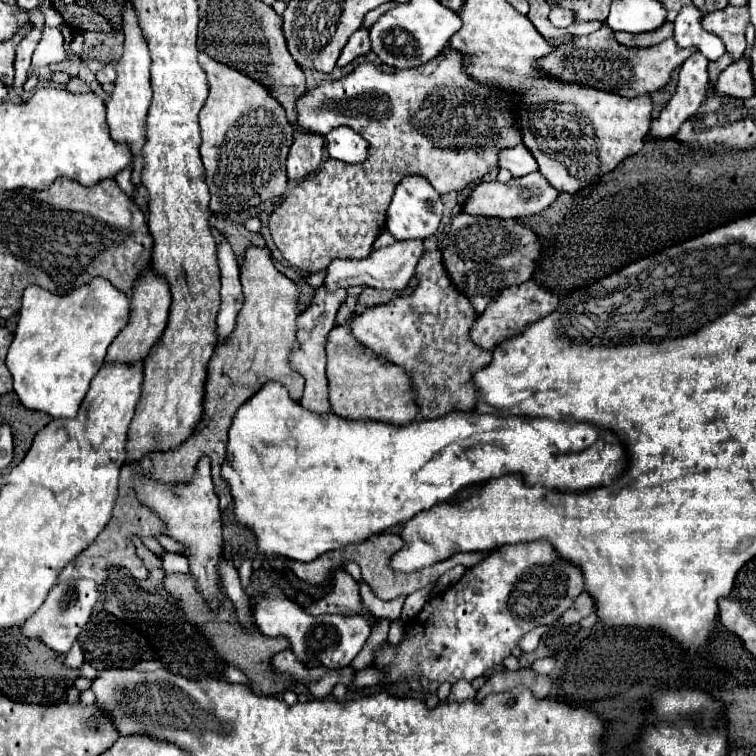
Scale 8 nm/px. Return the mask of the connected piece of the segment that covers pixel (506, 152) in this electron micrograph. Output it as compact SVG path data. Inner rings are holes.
M516 144L498 152L498 168L508 170L512 176L526 176L530 172L536 172L538 164L524 144Z

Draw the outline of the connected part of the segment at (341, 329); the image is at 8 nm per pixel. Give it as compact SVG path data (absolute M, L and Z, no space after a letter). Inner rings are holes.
M348 324L336 326L328 334L328 382L330 382L330 404L332 412L346 418L370 418L386 424L404 426L418 416L418 404L414 402L412 378L396 364L376 356L368 346L358 342Z

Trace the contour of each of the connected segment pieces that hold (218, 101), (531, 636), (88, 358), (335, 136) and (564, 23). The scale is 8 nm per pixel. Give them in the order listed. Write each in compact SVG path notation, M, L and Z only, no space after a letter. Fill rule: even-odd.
M198 52L198 64L208 76L210 94L200 110L200 156L206 168L210 210L214 214L242 212L260 202L272 202L286 192L286 156L294 130L286 112L270 92L252 78Z
M540 626L540 628L532 628L530 632L526 632L522 638L520 638L520 642L518 642L518 648L522 650L522 652L532 652L536 646L538 646L538 642L540 642L540 636L546 632L546 626Z
M94 278L94 282L66 296L50 294L40 286L28 286L22 296L14 340L6 356L6 366L14 378L14 390L22 406L28 410L46 412L52 418L74 418L78 406L82 404L90 388L90 380L104 364L108 346L116 338L116 334L126 326L126 318L128 318L128 296L116 290L104 278Z
M340 126L334 128L328 136L328 154L330 158L348 162L348 164L362 164L368 158L368 142L362 136L356 136L352 128Z
M552 8L550 12L550 22L558 28L568 28L572 22L574 22L574 16L570 10L564 10L564 8Z

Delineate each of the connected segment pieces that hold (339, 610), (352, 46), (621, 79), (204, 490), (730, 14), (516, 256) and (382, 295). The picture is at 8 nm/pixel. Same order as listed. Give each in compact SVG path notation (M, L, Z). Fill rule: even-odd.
M336 570L334 574L334 586L330 594L320 598L318 602L312 602L306 608L308 614L342 614L342 616L364 616L368 618L370 626L378 624L378 618L372 616L360 598L358 582L344 570Z
M360 28L350 40L348 40L348 46L342 50L340 58L338 58L338 66L346 66L350 64L352 60L356 60L358 56L364 56L370 52L370 28Z
M602 24L600 30L588 36L574 36L570 42L556 46L550 56L542 58L540 68L564 82L592 86L624 98L638 98L666 86L672 70L695 52L695 48L680 48L674 38L666 38L664 42L650 48L626 48L620 46L614 40L614 32L606 24Z
M202 458L196 466L196 474L190 484L166 486L160 482L152 482L150 478L134 478L136 494L142 504L152 508L164 522L170 538L188 546L186 558L190 560L190 574L196 578L200 594L210 602L218 602L218 562L222 560L222 520L218 508L218 496L212 486L210 476L210 460Z
M726 6L724 10L714 10L708 12L702 18L702 26L706 32L716 34L724 46L726 52L732 56L732 62L738 62L744 54L746 40L744 40L744 30L750 22L748 6Z
M460 212L452 220L440 250L454 286L472 302L476 312L484 312L488 302L496 300L504 288L530 280L542 258L538 236L518 220L478 218L466 212Z
M364 288L362 294L360 294L360 298L358 298L358 304L356 304L354 314L362 314L366 308L372 308L372 306L378 306L378 304L386 304L394 296L400 296L404 292L406 290L376 290L376 288Z

